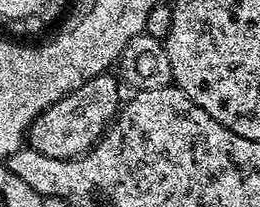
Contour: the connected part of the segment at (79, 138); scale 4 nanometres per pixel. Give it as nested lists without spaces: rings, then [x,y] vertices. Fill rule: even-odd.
[[[106,72],[94,76],[43,111],[28,128],[27,140],[30,147],[51,158],[62,160],[78,159],[90,151],[106,133],[121,107],[120,81],[117,76],[115,78],[111,75],[112,73]]]

